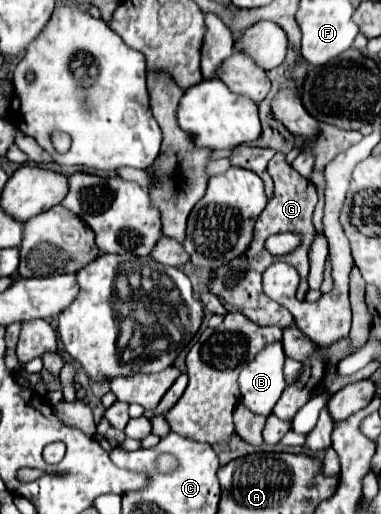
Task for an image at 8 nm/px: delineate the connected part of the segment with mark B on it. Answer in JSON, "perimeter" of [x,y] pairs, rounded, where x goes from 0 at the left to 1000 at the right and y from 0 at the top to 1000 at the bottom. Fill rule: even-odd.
{"perimeter":[[[719,663],[677,683],[677,691],[640,710],[625,733],[635,784],[682,807],[709,807],[714,792],[735,776],[745,745],[745,679],[740,663]]]}

